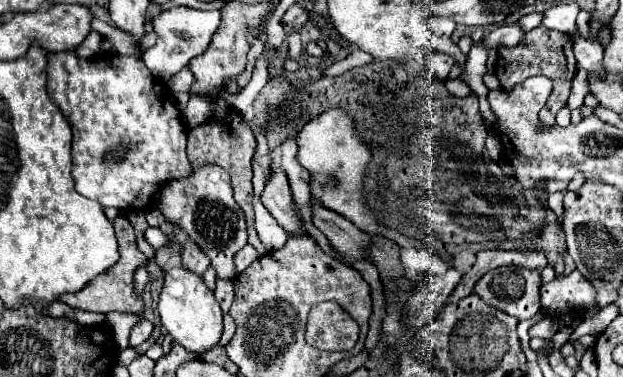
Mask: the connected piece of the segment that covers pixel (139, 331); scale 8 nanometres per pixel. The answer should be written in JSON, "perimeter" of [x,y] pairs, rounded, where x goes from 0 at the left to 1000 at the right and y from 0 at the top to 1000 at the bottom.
{"perimeter":[[[238,846],[222,851],[222,857],[212,867],[212,883],[209,883],[209,915],[212,915],[212,920],[218,920],[218,915],[231,910],[231,905],[241,894],[244,867],[247,867],[247,862],[244,862]]]}

